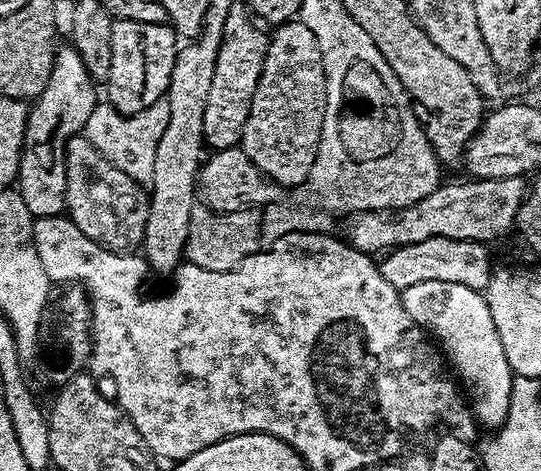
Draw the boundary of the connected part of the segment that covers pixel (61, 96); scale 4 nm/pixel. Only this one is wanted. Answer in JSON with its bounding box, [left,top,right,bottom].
[16,45,98,217]

